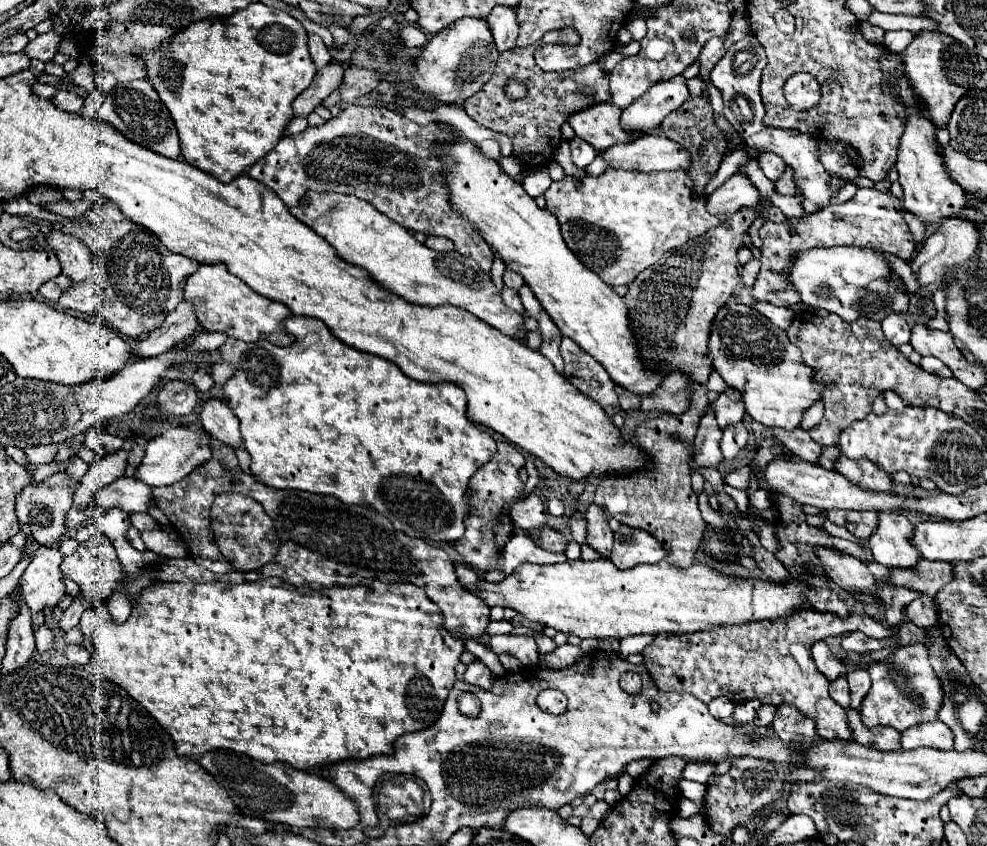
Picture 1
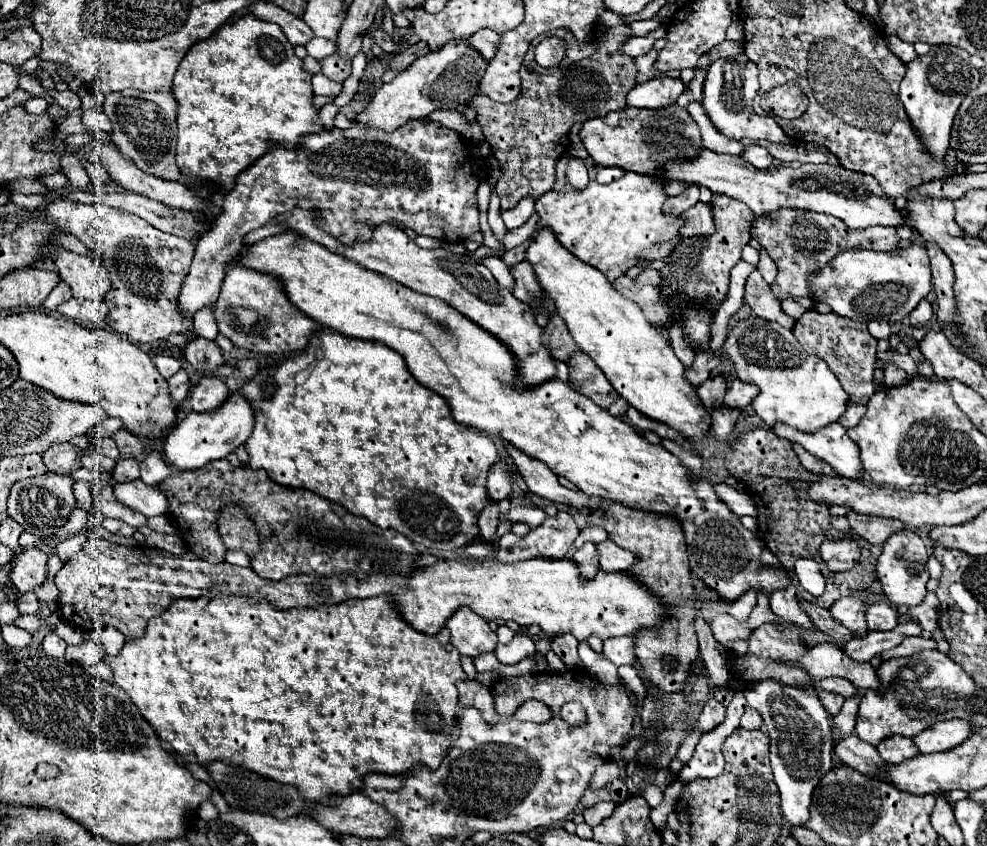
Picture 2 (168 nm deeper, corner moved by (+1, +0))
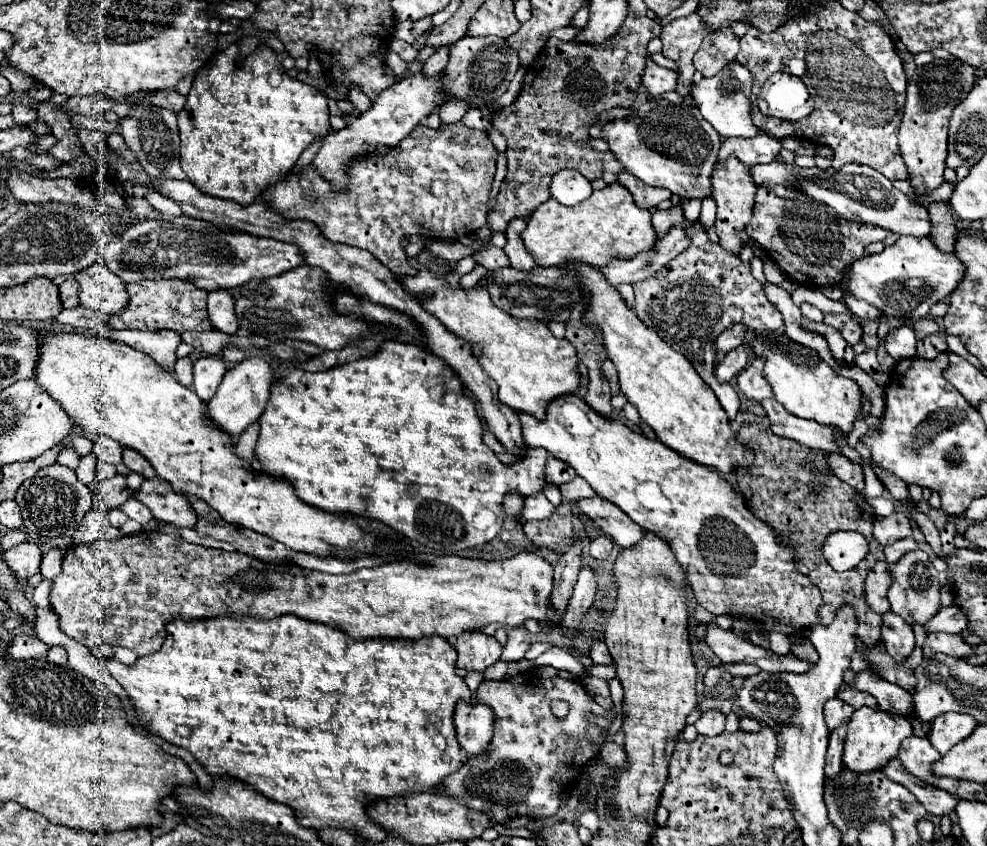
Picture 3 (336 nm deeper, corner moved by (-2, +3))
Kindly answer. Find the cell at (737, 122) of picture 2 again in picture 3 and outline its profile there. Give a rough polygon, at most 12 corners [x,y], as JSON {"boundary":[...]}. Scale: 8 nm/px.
{"boundary":[[726,63],[692,83],[720,137],[764,135],[752,121],[752,71]]}

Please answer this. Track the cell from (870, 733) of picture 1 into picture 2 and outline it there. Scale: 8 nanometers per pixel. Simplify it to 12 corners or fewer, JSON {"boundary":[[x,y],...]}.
{"boundary":[[891,736],[877,746],[889,764],[919,756],[913,740]]}

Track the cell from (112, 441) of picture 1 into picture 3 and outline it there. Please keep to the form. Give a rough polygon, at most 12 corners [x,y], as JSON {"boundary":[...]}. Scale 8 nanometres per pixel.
{"boundary":[[98,437],[92,452],[100,461],[118,465],[122,445]]}

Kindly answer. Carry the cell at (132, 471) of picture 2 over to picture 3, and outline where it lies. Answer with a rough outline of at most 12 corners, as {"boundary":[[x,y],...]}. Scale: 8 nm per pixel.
{"boundary":[[126,475],[102,481],[98,493],[108,509],[128,499]]}

